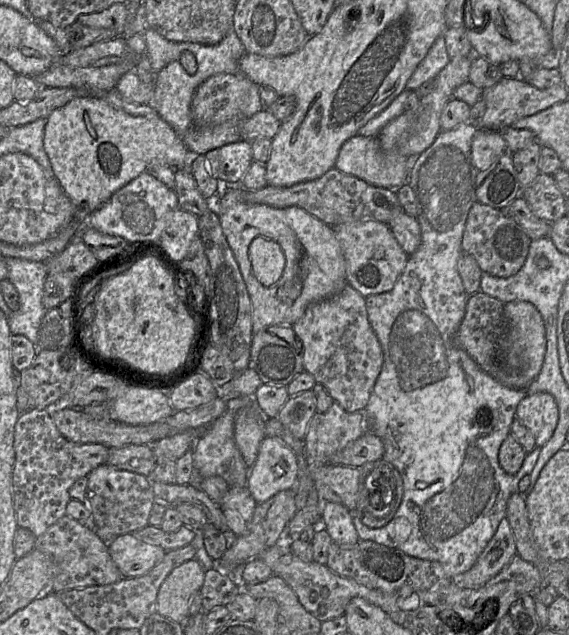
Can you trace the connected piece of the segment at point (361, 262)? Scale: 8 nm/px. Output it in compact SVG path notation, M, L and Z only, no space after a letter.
M376 220L340 224L334 228L346 263L346 280L367 297L390 291L402 274L409 255L402 249L389 226Z

